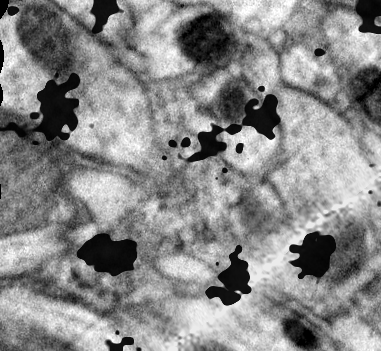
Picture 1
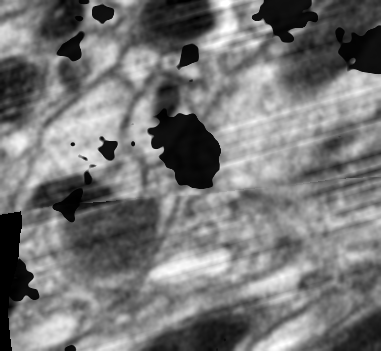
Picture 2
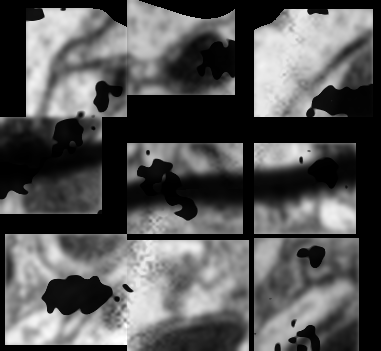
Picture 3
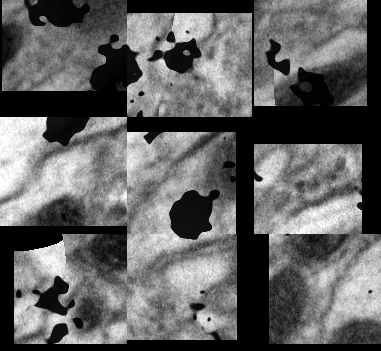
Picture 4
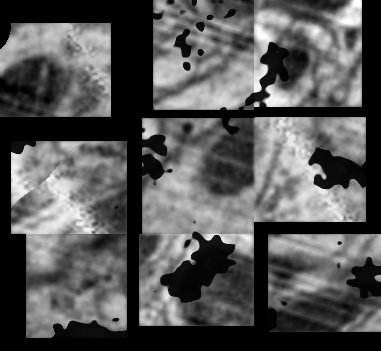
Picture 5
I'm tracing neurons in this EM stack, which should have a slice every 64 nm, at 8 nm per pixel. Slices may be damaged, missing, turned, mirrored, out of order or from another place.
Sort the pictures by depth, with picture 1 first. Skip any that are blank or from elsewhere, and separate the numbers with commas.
1, 4, 3, 5, 2

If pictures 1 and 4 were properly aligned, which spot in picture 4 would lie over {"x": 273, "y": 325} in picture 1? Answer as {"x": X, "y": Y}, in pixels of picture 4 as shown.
{"x": 260, "y": 91}

